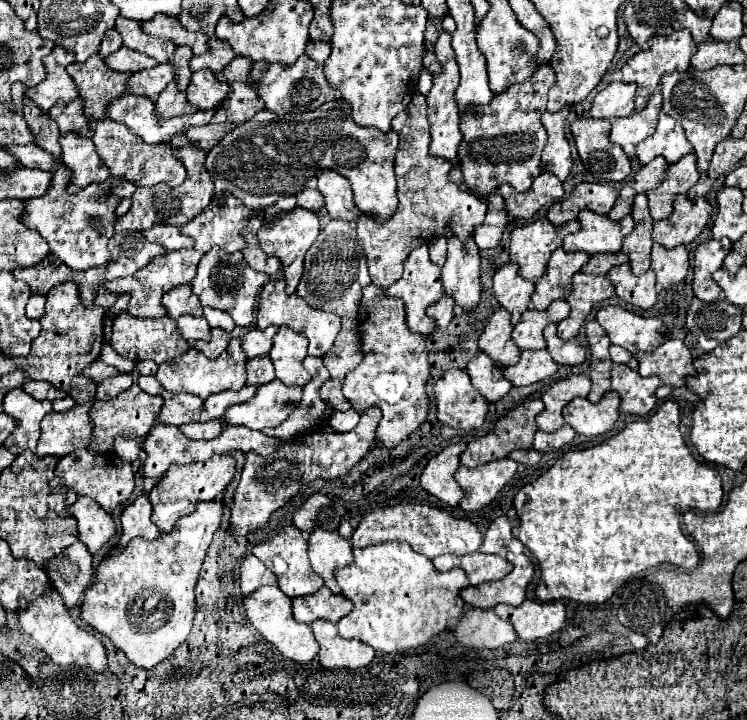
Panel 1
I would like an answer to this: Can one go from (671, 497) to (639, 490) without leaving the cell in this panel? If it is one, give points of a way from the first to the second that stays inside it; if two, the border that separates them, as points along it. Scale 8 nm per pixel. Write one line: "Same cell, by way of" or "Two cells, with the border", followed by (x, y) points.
Same cell, by way of (658, 482)

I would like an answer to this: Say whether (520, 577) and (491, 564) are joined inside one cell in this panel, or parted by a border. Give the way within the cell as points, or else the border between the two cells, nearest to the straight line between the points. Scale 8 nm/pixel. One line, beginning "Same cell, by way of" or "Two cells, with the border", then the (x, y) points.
Two cells, with the border (470, 585), (478, 586), (486, 581), (501, 580), (501, 578), (505, 578), (507, 574), (510, 574), (513, 571), (514, 564), (511, 564), (505, 555)

